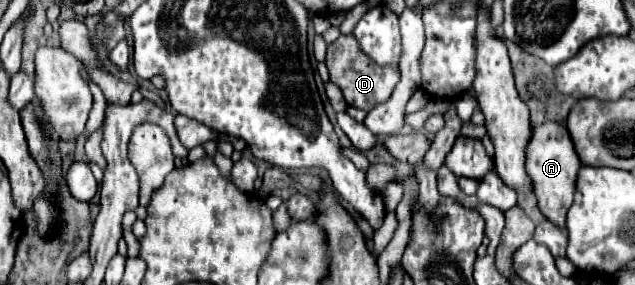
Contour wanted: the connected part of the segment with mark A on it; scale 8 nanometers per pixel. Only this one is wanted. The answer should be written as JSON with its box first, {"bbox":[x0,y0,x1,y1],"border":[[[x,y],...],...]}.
{"bbox":[525,120,581,226],"border":[[[547,120],[541,126],[535,126],[531,140],[527,142],[527,164],[525,166],[527,166],[527,174],[533,182],[533,192],[537,196],[539,210],[553,224],[565,226],[565,216],[567,216],[567,210],[571,208],[573,196],[575,196],[577,172],[581,168],[579,156],[573,148],[567,128],[559,122],[553,122],[553,120]]]}

